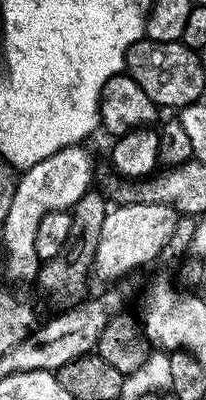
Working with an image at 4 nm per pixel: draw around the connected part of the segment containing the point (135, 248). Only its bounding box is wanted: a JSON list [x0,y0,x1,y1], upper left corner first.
[94,204,176,284]

